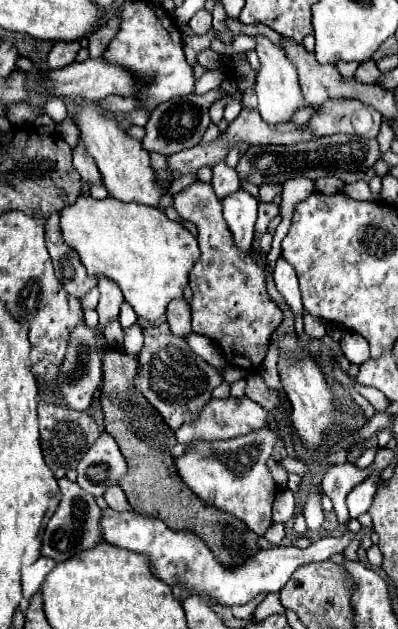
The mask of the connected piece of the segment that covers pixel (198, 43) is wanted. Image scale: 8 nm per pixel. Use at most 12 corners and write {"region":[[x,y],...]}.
{"region":[[211,29],[203,36],[187,36],[183,50],[187,62],[193,67],[197,54],[209,48],[215,38]]}

